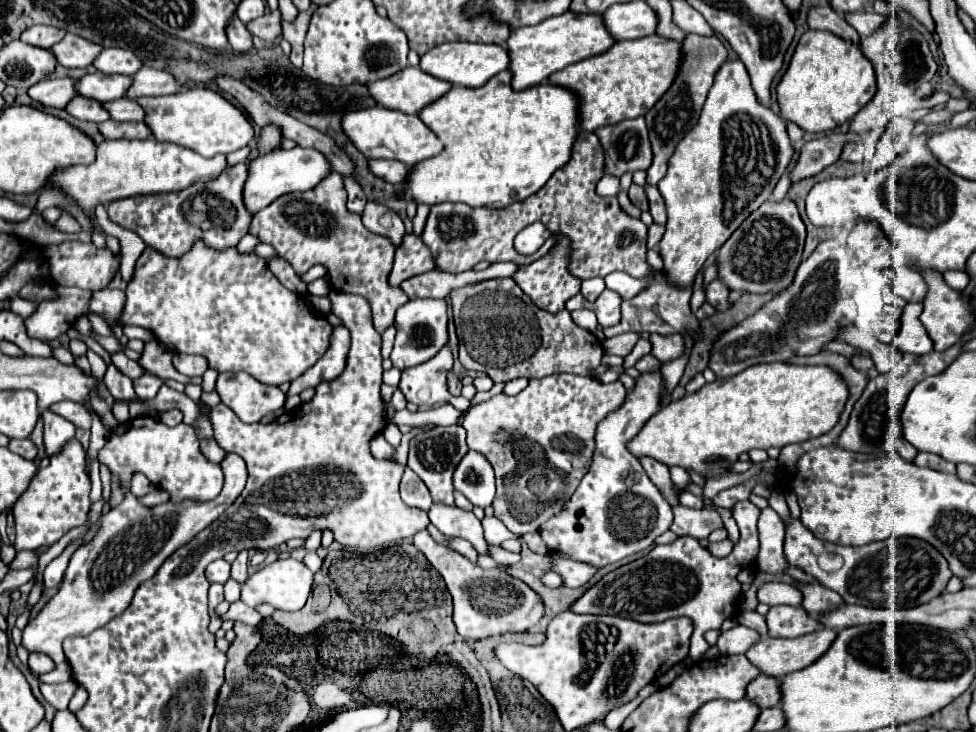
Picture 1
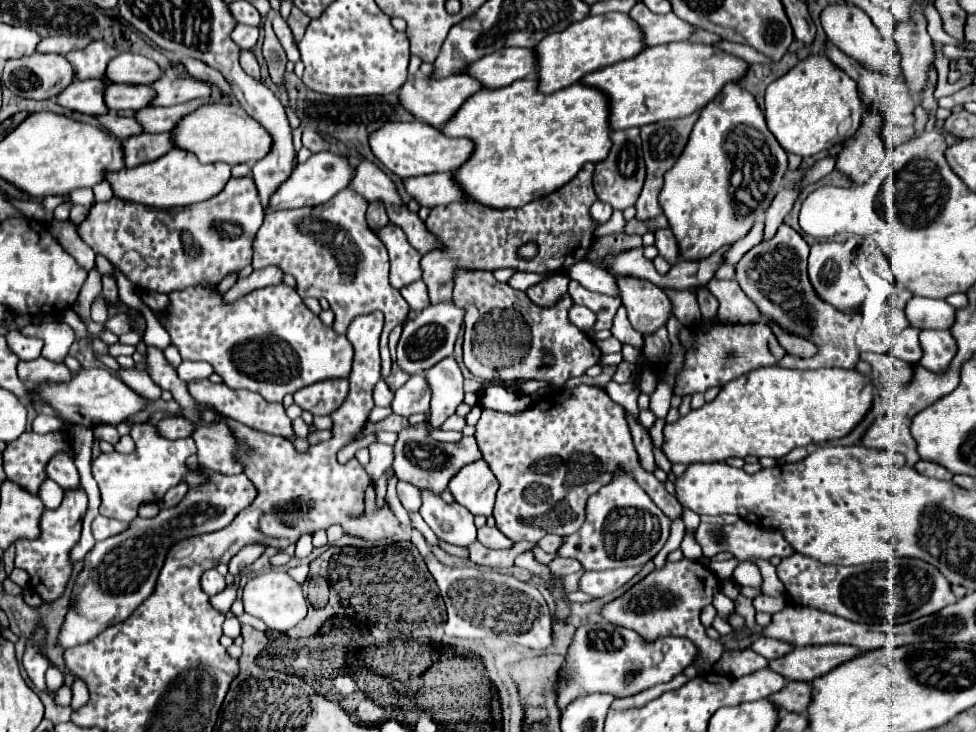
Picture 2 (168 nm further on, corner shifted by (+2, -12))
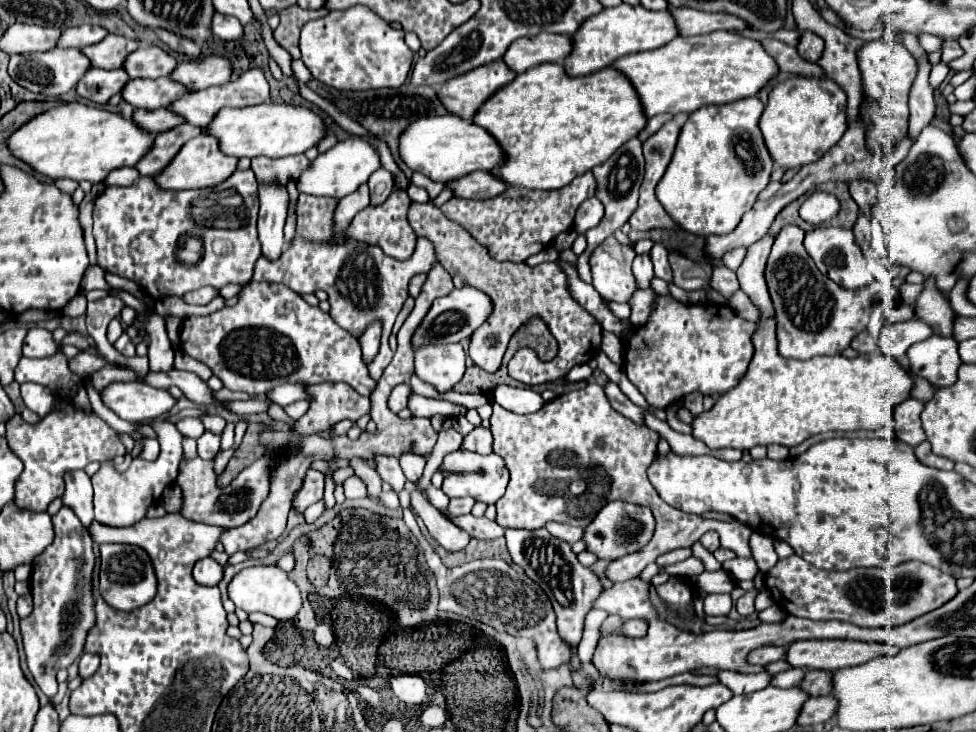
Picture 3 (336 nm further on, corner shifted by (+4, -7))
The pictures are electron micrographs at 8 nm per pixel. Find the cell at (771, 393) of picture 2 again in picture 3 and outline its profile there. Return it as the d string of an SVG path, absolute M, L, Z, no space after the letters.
M764 236L762 240L754 242L748 248L748 254L742 262L742 266L736 270L740 288L748 294L752 304L758 306L762 312L762 320L758 322L758 328L754 332L754 360L750 362L750 368L740 380L736 388L722 394L710 412L704 412L702 416L696 416L692 422L694 438L702 440L710 448L736 448L736 450L750 450L758 444L782 444L782 446L798 446L806 438L822 432L846 432L846 430L878 430L884 426L892 426L892 412L894 406L902 400L910 398L910 390L914 386L912 376L890 356L878 352L872 358L866 354L858 354L854 358L846 356L814 356L810 360L786 360L778 354L778 342L776 342L776 318L774 318L774 306L768 294L764 270L766 260L770 254L774 238Z

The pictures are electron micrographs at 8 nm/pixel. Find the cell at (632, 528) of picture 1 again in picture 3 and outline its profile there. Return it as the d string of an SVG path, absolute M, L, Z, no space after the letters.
M610 502L606 508L598 512L598 516L588 524L584 542L590 552L594 552L598 558L606 560L618 560L626 554L642 550L654 534L654 516L648 508L642 506L632 506L626 502Z

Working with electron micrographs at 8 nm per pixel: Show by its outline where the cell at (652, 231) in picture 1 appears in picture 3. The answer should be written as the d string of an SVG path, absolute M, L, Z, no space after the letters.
M648 254L634 258L634 276L636 276L638 290L650 288L650 280L654 276L654 270L652 270L652 262L650 262Z

